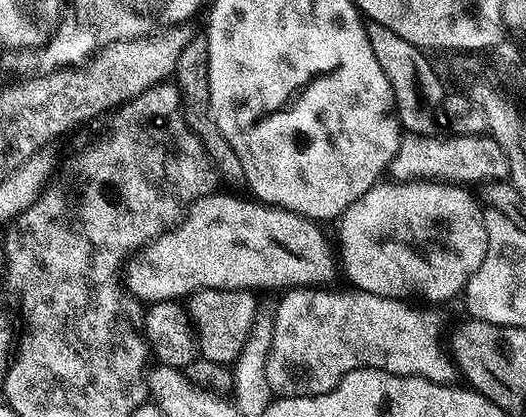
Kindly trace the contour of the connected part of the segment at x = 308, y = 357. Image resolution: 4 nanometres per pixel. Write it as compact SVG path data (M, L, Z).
M326 287L321 288L292 288L290 290L284 291L282 293L283 301L279 304L279 309L275 312L275 320L273 319L273 323L271 324L272 328L272 348L269 350L268 354L268 380L271 386L272 391L276 397L282 398L284 396L320 396L321 394L325 394L329 390L333 390L340 382L341 378L345 374L349 374L355 368L376 368L377 370L385 370L389 374L397 374L398 376L420 376L421 378L425 378L426 380L432 380L433 382L437 382L438 384L449 384L452 383L456 379L457 376L457 369L449 359L448 353L439 346L439 338L435 334L434 330L427 325L427 316L425 313L422 312L419 307L416 306L414 303L408 302L406 300L394 300L393 298L385 298L384 296L374 296L373 294L369 294L368 292L361 292L358 290L350 290L351 292L331 292L335 290L328 290Z

